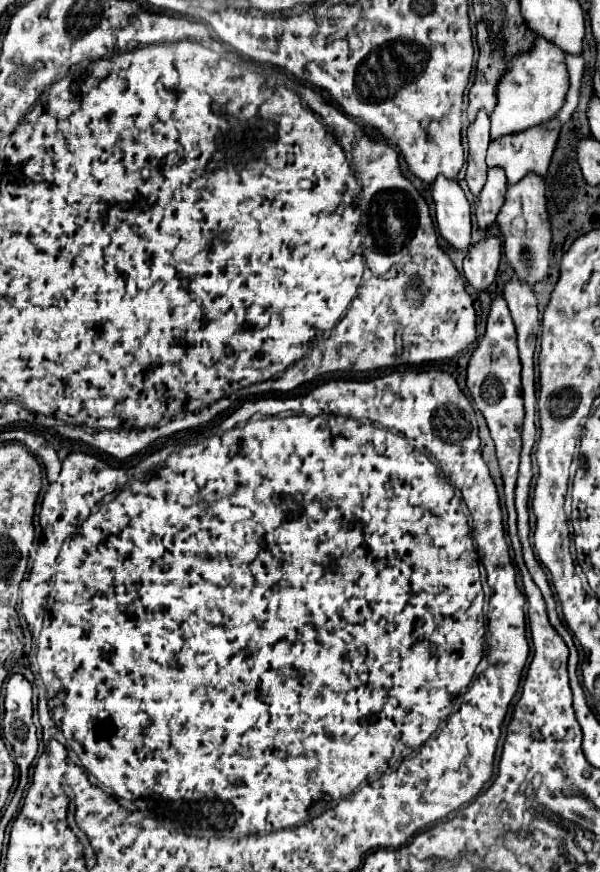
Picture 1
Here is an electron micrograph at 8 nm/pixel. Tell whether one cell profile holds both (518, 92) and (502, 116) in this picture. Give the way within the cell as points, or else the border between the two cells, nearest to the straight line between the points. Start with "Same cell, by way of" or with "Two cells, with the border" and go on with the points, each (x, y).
Same cell, by way of (508, 104)

